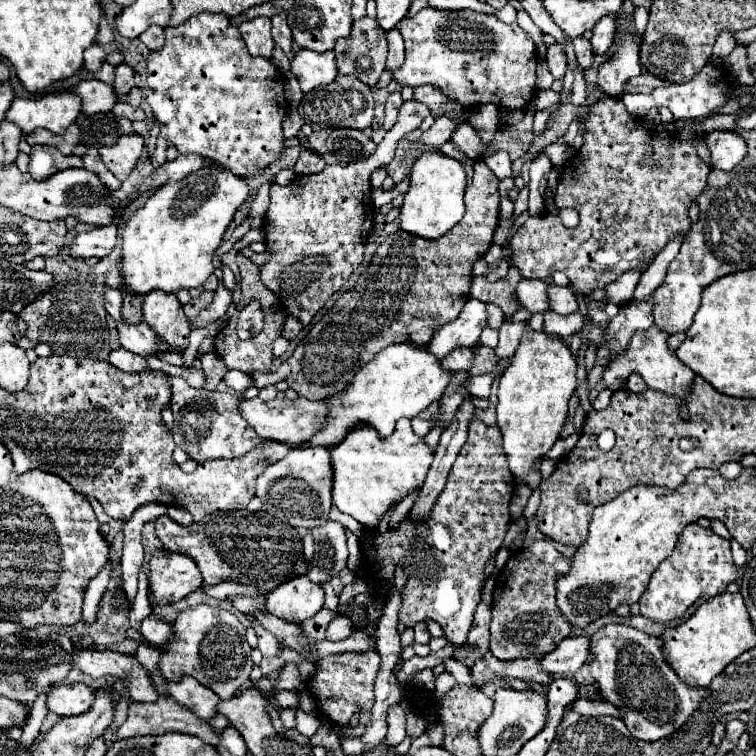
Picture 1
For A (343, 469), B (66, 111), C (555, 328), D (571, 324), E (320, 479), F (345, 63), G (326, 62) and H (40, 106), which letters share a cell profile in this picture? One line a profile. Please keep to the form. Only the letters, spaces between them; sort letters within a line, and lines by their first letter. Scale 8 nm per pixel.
A
B H
C D
E
F
G

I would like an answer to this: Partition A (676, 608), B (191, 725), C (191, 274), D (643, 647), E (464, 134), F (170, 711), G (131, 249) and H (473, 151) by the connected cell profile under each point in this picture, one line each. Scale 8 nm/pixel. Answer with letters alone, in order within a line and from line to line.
A
B F
C G
D
E H

